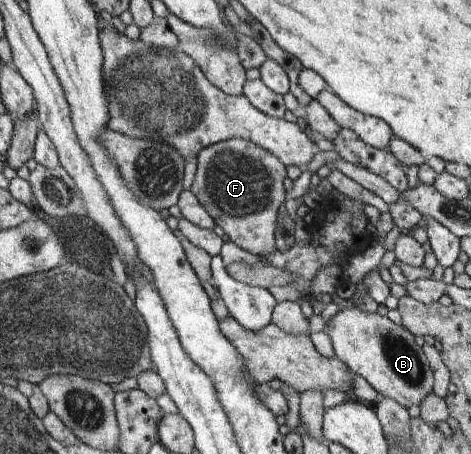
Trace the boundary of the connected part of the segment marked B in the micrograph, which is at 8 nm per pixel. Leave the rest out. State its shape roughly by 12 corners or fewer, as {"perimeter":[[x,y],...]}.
{"perimeter":[[377,311],[315,312],[337,358],[408,408],[432,392],[415,336]]}

